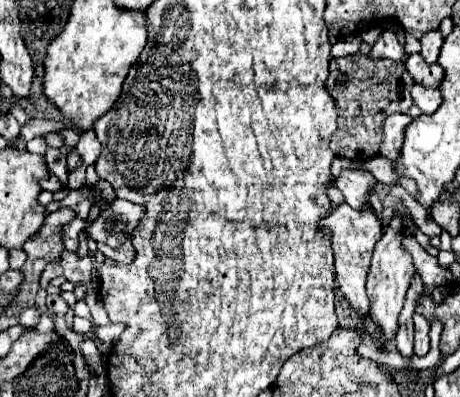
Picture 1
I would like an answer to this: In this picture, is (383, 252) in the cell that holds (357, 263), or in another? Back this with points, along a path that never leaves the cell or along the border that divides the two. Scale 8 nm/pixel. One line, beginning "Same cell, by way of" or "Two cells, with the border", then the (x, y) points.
Two cells, with the border (385, 229), (383, 237), (374, 247), (366, 285), (370, 300), (369, 314), (377, 323), (377, 326), (380, 326), (381, 334), (384, 338)

